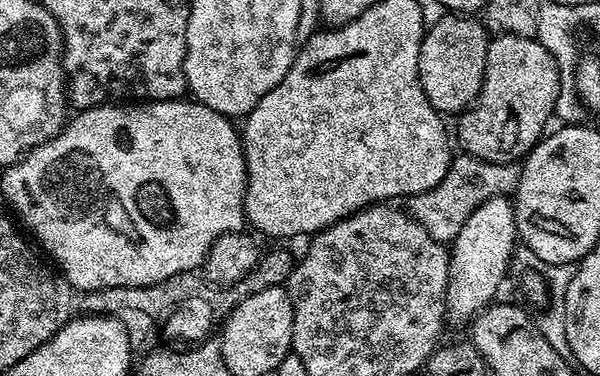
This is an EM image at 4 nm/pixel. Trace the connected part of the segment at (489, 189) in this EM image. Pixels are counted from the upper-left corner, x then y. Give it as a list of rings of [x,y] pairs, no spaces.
[[[467,153],[457,154],[446,169],[446,177],[442,177],[442,181],[434,185],[434,189],[411,196],[407,200],[406,210],[412,218],[420,222],[426,233],[430,233],[430,237],[434,237],[439,243],[451,244],[458,229],[462,229],[462,225],[470,217],[470,213],[478,209],[478,205],[482,205],[495,195],[508,197],[515,192],[520,180],[520,169],[519,162],[491,163],[476,159]]]

